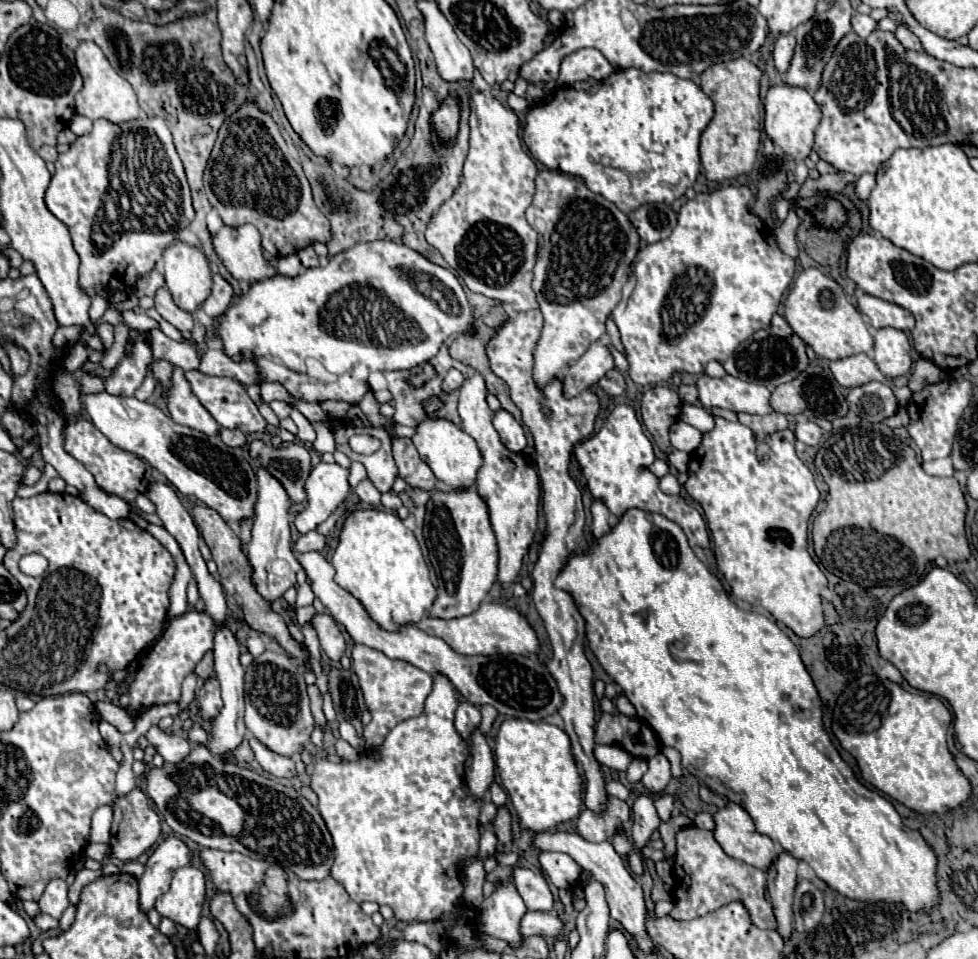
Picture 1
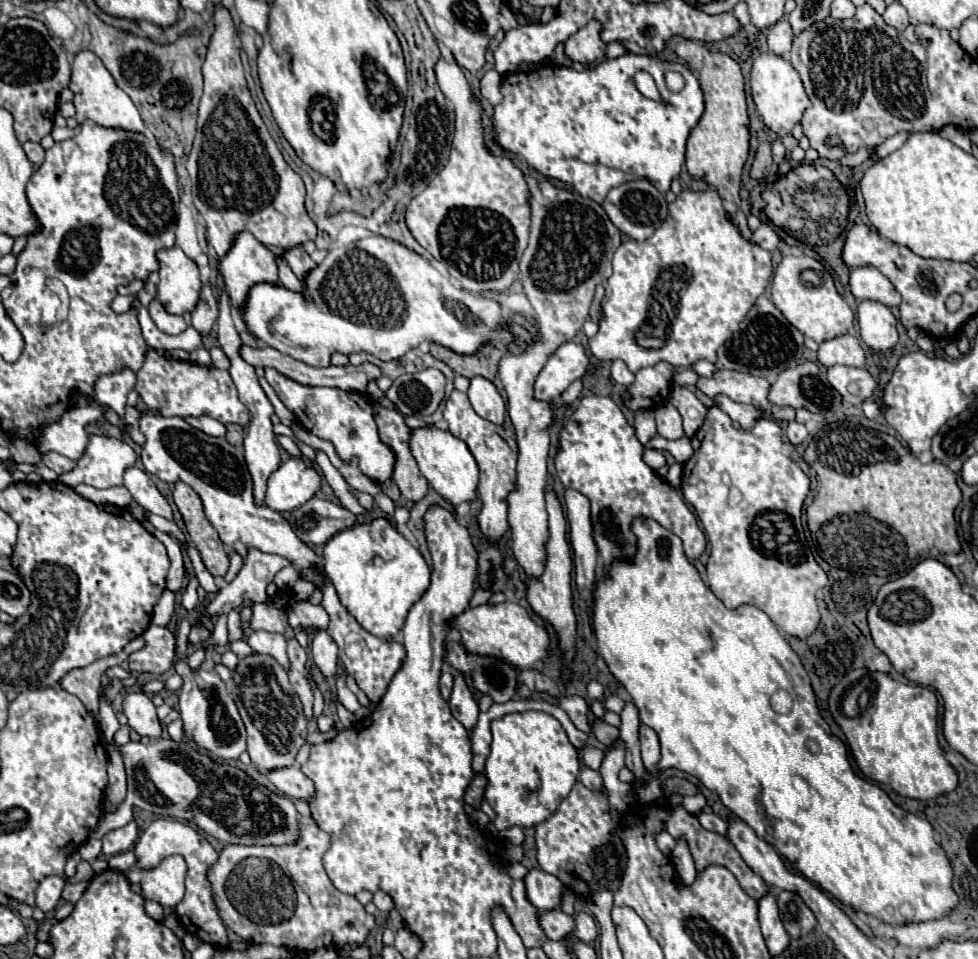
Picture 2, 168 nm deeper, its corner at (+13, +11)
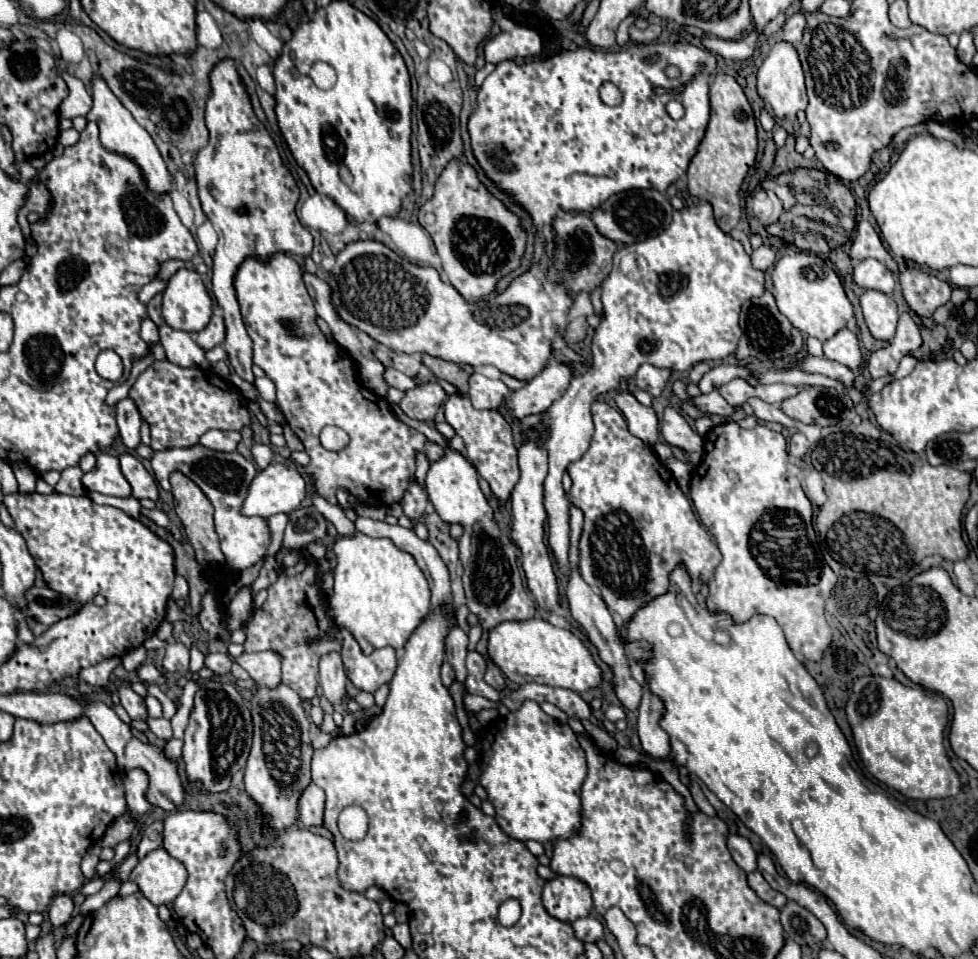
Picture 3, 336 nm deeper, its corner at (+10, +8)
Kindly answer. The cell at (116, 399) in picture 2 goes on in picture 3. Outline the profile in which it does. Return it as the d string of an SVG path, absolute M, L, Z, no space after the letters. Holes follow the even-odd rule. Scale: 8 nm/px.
M130 397L118 401L116 403L116 417L118 417L118 429L120 429L122 443L128 449L136 449L140 445L140 423L142 423L136 403Z

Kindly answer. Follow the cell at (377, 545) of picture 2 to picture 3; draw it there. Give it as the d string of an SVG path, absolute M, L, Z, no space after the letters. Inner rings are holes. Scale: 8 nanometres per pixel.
M356 533L352 537L340 537L334 543L332 551L336 555L336 567L334 567L334 595L330 599L328 613L334 619L334 623L346 627L356 637L364 653L372 653L374 649L386 645L402 649L412 631L430 611L430 585L422 569L416 565L416 559L410 553L398 549L386 537L372 539L362 533Z

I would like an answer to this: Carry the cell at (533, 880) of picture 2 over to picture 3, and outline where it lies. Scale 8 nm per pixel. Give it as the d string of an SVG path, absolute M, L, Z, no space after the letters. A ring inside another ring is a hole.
M554 877L546 881L542 889L542 903L554 919L566 923L586 917L592 909L592 897L588 887L572 877Z

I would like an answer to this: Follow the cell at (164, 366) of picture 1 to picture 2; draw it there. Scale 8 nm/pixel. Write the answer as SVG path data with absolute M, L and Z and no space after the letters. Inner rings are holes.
M147 348L145 364L137 372L137 394L145 402L145 406L161 416L211 416L223 424L249 424L249 410L237 398L237 388L227 370L207 368L185 360L173 360L159 354L153 348Z

